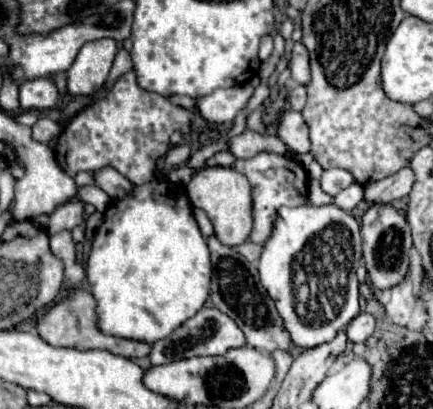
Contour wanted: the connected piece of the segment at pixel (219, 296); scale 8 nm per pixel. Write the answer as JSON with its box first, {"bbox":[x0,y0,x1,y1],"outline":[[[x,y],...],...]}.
{"bbox":[209,237,291,353],"outline":[[[209,237],[209,249],[211,249],[211,261],[213,261],[213,277],[211,277],[211,293],[209,299],[215,305],[215,309],[223,311],[245,333],[245,339],[251,347],[271,353],[275,349],[289,349],[291,339],[289,333],[283,329],[283,321],[277,315],[273,299],[267,295],[259,281],[257,265],[241,257],[235,249],[225,247],[217,241],[217,237]]]}

